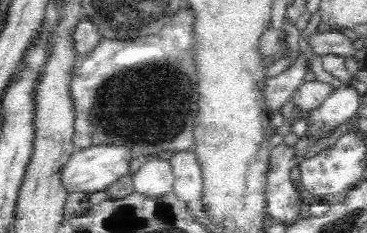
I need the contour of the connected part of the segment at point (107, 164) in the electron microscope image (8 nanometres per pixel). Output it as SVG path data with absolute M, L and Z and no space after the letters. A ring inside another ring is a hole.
M102 144L77 150L65 164L64 171L62 172L62 185L67 191L67 195L79 192L90 195L94 192L106 191L110 184L113 184L122 176L130 174L129 164L133 158L131 149L122 145L110 144L108 146Z

